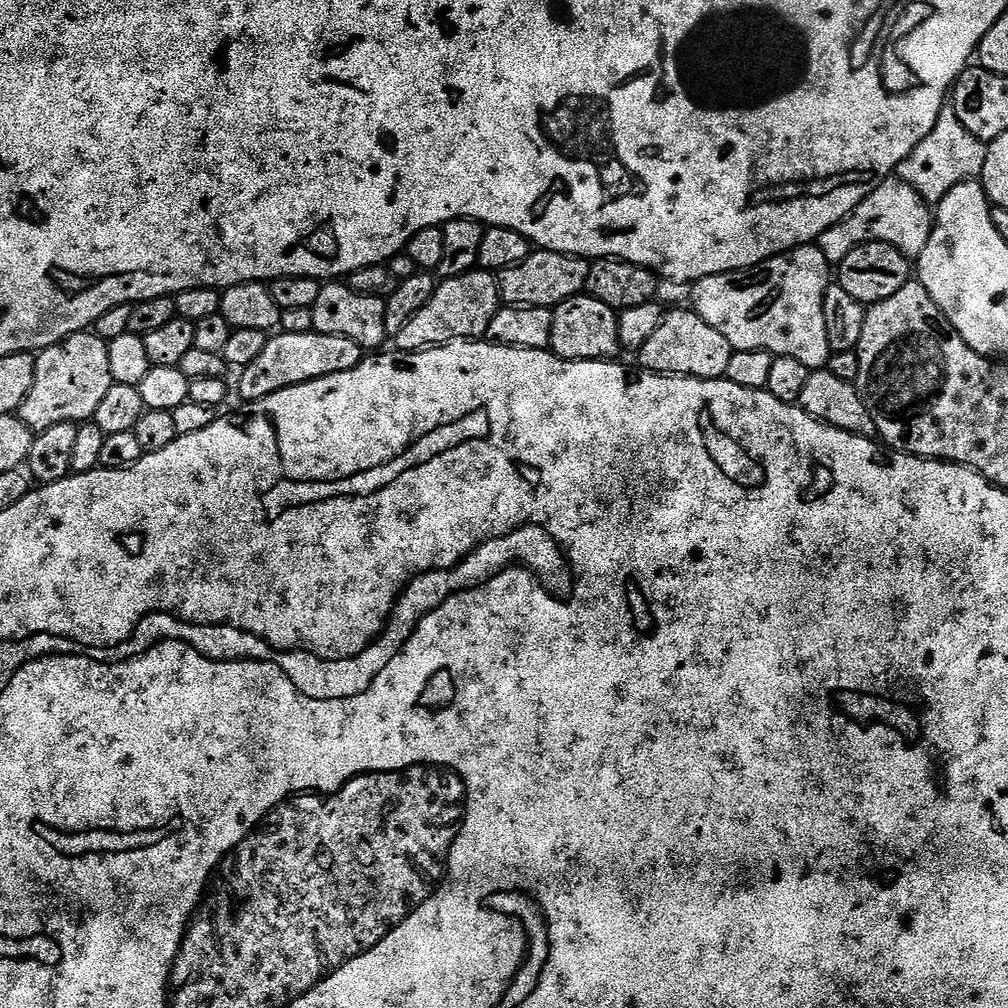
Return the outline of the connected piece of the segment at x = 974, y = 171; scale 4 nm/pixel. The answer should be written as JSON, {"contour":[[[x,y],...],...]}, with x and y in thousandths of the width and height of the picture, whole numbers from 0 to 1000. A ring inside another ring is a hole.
{"contour":[[[938,105],[931,113],[931,121],[927,121],[927,129],[903,149],[901,156],[889,166],[888,174],[895,181],[899,181],[922,203],[932,202],[946,185],[950,185],[959,179],[967,179],[974,173],[974,165],[978,165],[978,153],[980,143],[971,139],[954,121],[950,121],[950,113],[946,113],[943,105]]]}

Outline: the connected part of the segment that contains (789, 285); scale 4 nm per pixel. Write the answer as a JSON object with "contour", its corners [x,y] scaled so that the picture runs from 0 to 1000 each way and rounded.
{"contour":[[[797,242],[775,254],[765,254],[735,270],[717,270],[686,283],[686,305],[731,349],[756,347],[767,353],[792,355],[803,367],[817,367],[825,354],[819,336],[815,300],[823,281],[823,263],[813,244]]]}

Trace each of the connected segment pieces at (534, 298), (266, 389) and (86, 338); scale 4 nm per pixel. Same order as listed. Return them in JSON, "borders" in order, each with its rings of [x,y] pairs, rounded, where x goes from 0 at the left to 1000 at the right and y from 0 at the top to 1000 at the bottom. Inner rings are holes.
{"borders":[[[[530,248],[514,264],[499,266],[494,272],[496,296],[509,306],[546,306],[562,296],[576,293],[583,285],[585,261],[578,254],[563,254],[561,250]]],[[[278,329],[264,339],[264,347],[248,359],[237,370],[238,393],[242,399],[259,397],[276,387],[284,387],[288,383],[303,381],[315,375],[323,375],[327,371],[339,371],[343,367],[351,367],[358,357],[362,356],[362,346],[355,343],[347,335],[339,335],[335,331],[319,331],[305,329],[304,331],[288,331]]],[[[91,327],[75,329],[72,333],[66,333],[62,339],[43,346],[36,353],[34,383],[30,383],[30,391],[26,391],[18,412],[20,417],[26,419],[26,423],[32,426],[33,430],[46,427],[50,423],[58,423],[58,419],[78,422],[80,419],[90,418],[94,414],[97,403],[101,400],[101,394],[107,390],[111,381],[107,338],[102,337]]]]}

